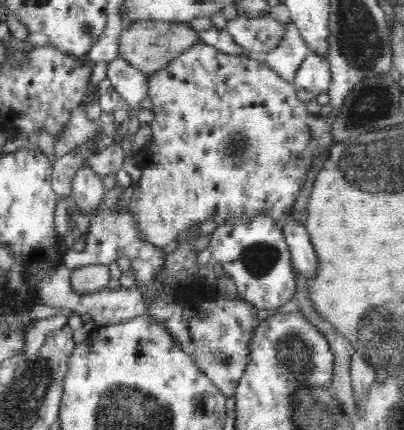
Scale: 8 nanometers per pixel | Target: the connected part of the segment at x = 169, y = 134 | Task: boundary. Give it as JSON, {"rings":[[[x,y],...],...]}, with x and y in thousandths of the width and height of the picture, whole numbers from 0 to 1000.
{"rings":[[[490,100],[475,112],[465,112],[438,130],[411,158],[379,167],[366,186],[366,228],[376,235],[374,260],[381,265],[381,279],[374,284],[376,330],[356,358],[361,386],[349,391],[351,405],[344,421],[324,435],[322,484],[327,502],[334,502],[337,519],[347,535],[347,556],[366,558],[366,565],[381,565],[391,574],[421,567],[453,535],[473,530],[480,516],[498,521],[510,512],[559,514],[579,507],[624,509],[629,502],[666,502],[691,516],[703,502],[710,502],[708,488],[733,470],[738,451],[752,437],[752,423],[762,414],[762,400],[772,381],[782,377],[782,363],[817,340],[829,340],[822,323],[822,293],[797,274],[782,274],[782,267],[762,263],[757,240],[740,233],[733,223],[730,193],[718,193],[693,179],[683,165],[644,133],[579,130],[550,121],[530,105]]]}

